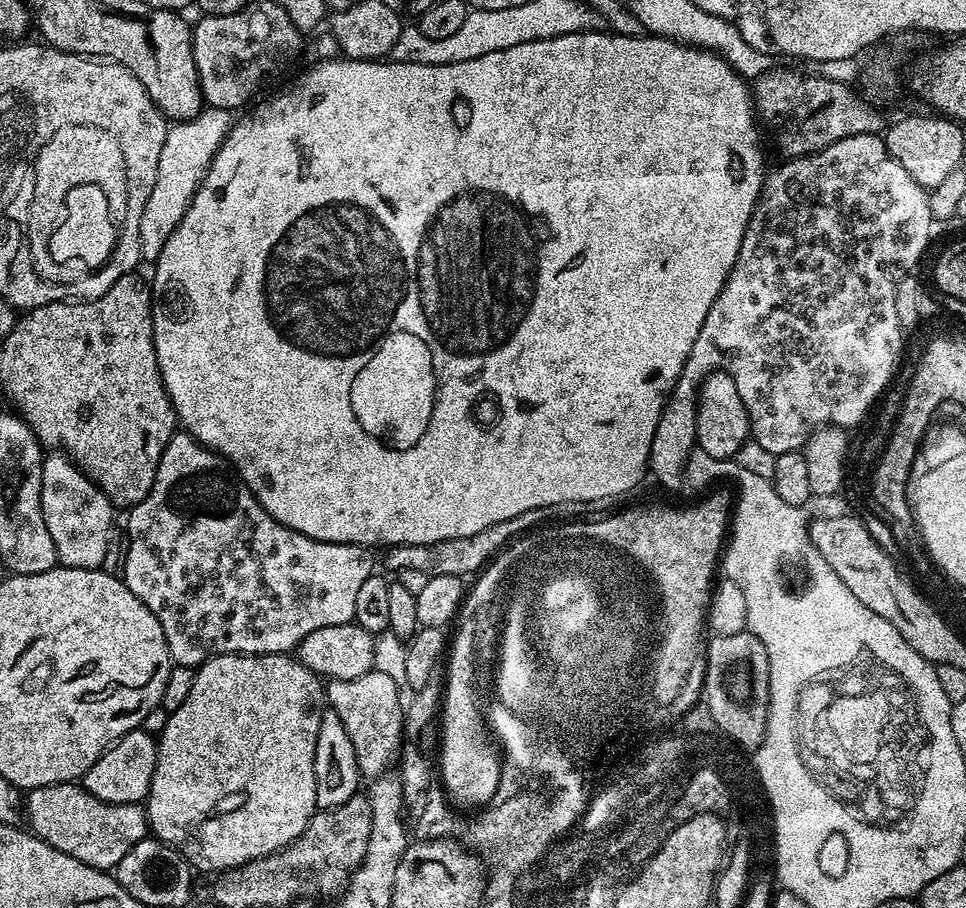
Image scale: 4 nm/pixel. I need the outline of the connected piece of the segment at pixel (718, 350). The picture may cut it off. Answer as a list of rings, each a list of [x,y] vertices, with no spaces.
[[[854,134],[850,138],[842,138],[838,142],[834,142],[830,146],[826,146],[817,152],[811,152],[808,156],[797,156],[795,158],[788,158],[783,161],[785,164],[780,164],[776,169],[769,171],[764,177],[764,189],[760,192],[760,200],[756,204],[756,209],[752,212],[752,217],[748,223],[746,234],[742,238],[742,250],[738,250],[738,258],[734,262],[734,266],[728,275],[728,281],[722,286],[722,290],[718,294],[718,298],[714,302],[714,306],[710,306],[710,314],[706,314],[706,322],[702,322],[702,330],[698,334],[698,338],[694,342],[694,346],[690,350],[690,354],[684,363],[682,374],[678,378],[676,387],[672,389],[672,395],[668,397],[664,405],[664,413],[660,415],[658,422],[658,430],[654,434],[654,442],[652,443],[652,455],[650,457],[650,472],[651,475],[656,475],[656,480],[664,488],[676,488],[680,483],[685,483],[685,468],[688,462],[688,455],[697,447],[696,443],[696,402],[698,399],[698,389],[704,383],[704,379],[708,375],[717,370],[723,370],[732,375],[734,382],[738,386],[738,394],[742,398],[742,402],[748,407],[748,418],[752,421],[751,435],[754,440],[760,443],[760,448],[764,452],[769,452],[769,457],[775,458],[786,454],[787,452],[798,452],[803,449],[804,445],[808,443],[808,439],[812,436],[815,429],[821,426],[835,426],[845,430],[852,430],[855,424],[860,424],[864,420],[864,415],[873,411],[874,405],[880,400],[885,392],[886,387],[892,380],[892,376],[896,372],[897,365],[900,364],[904,356],[904,344],[906,332],[905,329],[900,329],[900,320],[902,321],[902,313],[898,303],[898,297],[901,295],[900,283],[908,276],[908,271],[919,262],[924,256],[924,251],[928,248],[928,239],[932,236],[932,227],[934,221],[930,214],[930,202],[928,201],[928,192],[919,184],[914,182],[914,178],[910,178],[910,174],[906,174],[906,170],[902,170],[902,166],[890,154],[890,150],[885,146],[883,139],[876,134]]]

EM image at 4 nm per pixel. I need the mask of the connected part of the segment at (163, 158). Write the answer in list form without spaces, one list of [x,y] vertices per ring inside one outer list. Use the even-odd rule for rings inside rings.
[[[205,107],[192,119],[181,120],[169,127],[166,142],[162,142],[162,154],[158,157],[158,178],[154,178],[154,190],[150,190],[150,198],[146,198],[146,206],[142,210],[142,218],[138,226],[141,261],[155,262],[158,254],[162,254],[162,246],[166,246],[170,234],[174,234],[178,222],[182,222],[188,204],[194,198],[196,188],[203,182],[204,175],[208,172],[208,167],[212,165],[212,159],[220,148],[220,143],[227,138],[233,123],[234,116],[229,109]]]

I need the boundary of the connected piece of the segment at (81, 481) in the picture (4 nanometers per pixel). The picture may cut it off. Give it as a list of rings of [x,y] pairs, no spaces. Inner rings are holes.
[[[67,454],[45,455],[42,466],[42,518],[50,538],[54,538],[57,561],[65,568],[100,568],[112,544],[114,505]],[[60,455],[60,456],[52,456]]]

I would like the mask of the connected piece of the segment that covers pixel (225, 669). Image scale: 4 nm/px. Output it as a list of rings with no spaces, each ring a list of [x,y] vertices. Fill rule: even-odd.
[[[269,654],[266,656],[211,656],[196,668],[194,686],[190,686],[190,695],[178,710],[170,713],[166,726],[158,734],[156,745],[156,765],[154,778],[146,801],[148,827],[151,835],[175,848],[197,873],[212,872],[219,874],[227,868],[237,868],[251,860],[279,852],[294,843],[308,828],[308,823],[318,811],[316,803],[316,775],[314,774],[314,750],[318,746],[320,719],[326,711],[326,688],[321,677],[310,671],[299,659],[288,654]]]

